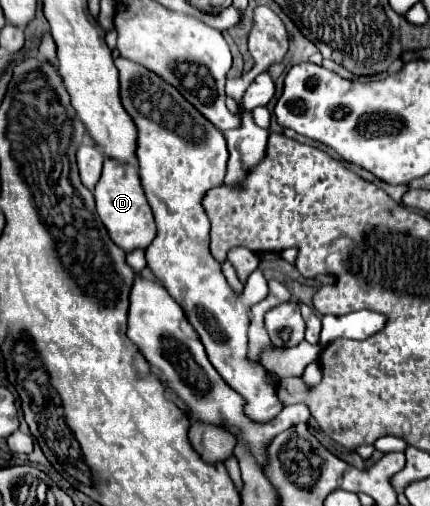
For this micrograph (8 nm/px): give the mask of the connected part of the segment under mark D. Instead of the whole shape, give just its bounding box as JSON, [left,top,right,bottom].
[95,157,155,253]

